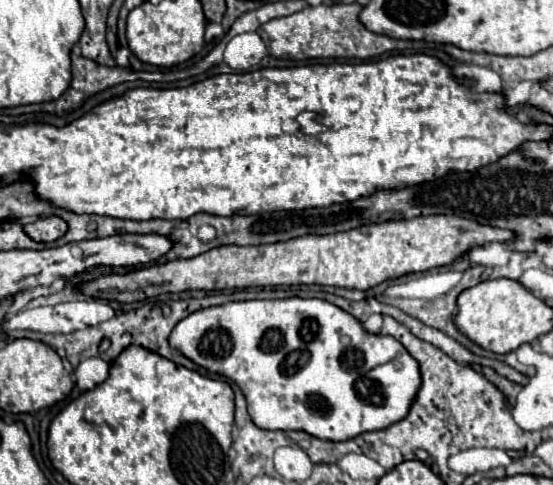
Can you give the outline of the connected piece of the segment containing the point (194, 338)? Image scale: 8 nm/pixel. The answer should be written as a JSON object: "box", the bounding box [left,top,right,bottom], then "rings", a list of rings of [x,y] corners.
{"box":[170,296,422,442],"rings":[[[294,296],[294,298],[282,298],[282,300],[246,300],[246,302],[228,302],[222,306],[210,306],[210,308],[198,310],[198,312],[186,316],[184,320],[180,320],[170,334],[170,346],[174,350],[178,350],[180,354],[184,354],[186,358],[190,358],[194,364],[206,368],[208,372],[222,374],[228,380],[236,382],[240,386],[242,394],[246,396],[250,418],[258,428],[264,428],[264,430],[302,430],[302,432],[308,432],[310,436],[316,436],[320,440],[330,440],[330,442],[344,442],[344,440],[356,438],[364,432],[382,430],[394,422],[400,422],[402,418],[408,416],[408,412],[416,400],[416,394],[420,390],[420,384],[422,384],[420,364],[408,354],[408,350],[396,338],[366,332],[354,316],[350,316],[342,308],[330,304],[328,300],[320,300],[320,298],[304,300],[304,298]]]}

